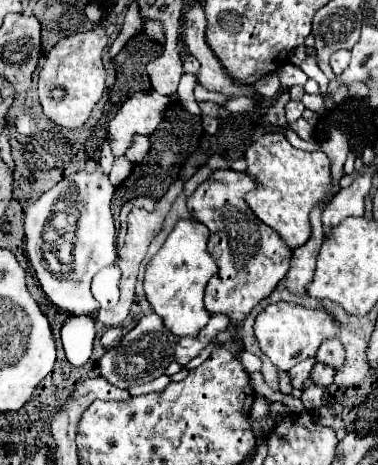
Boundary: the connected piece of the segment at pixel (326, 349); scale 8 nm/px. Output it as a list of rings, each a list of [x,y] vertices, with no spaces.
[[[328,339],[322,343],[318,355],[328,355],[328,363],[332,361],[332,367],[338,369],[344,363],[344,347],[340,343],[340,339]]]

